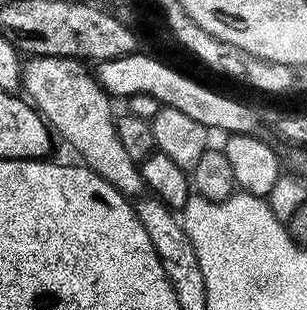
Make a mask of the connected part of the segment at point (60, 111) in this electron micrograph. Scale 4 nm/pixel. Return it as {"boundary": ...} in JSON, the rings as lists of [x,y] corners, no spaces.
{"boundary":[[[29,57],[22,66],[23,93],[40,111],[41,118],[49,127],[80,153],[79,161],[83,165],[102,176],[102,180],[109,182],[121,194],[143,195],[146,187],[140,175],[140,166],[132,159],[130,152],[122,148],[122,140],[118,140],[117,115],[112,114],[113,99],[100,85],[97,75],[87,69],[91,70],[79,58]]]}

